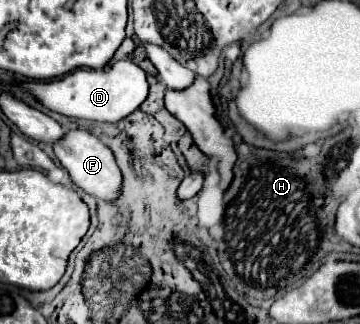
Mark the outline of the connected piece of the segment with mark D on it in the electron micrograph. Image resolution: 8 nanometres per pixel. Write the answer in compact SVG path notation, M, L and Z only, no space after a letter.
M119 60L101 70L89 70L89 68L75 70L49 84L25 82L25 88L33 96L37 96L37 100L43 102L49 110L55 110L59 114L97 122L119 122L141 106L141 102L147 98L149 82L147 74L135 62Z

